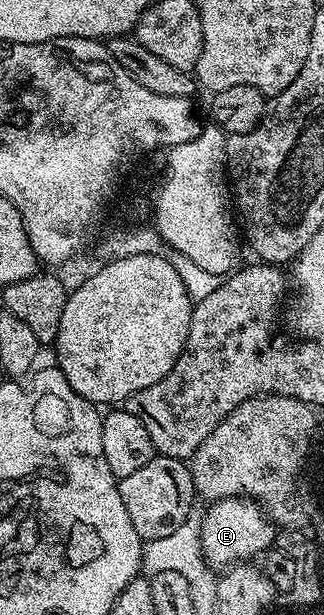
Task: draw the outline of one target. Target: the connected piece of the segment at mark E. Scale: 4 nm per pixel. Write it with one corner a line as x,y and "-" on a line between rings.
233,496
223,500
215,500
209,505
207,512
201,513
202,557
210,563
214,570
225,570
254,558
254,555
273,549
276,526
266,515
261,504
245,496

